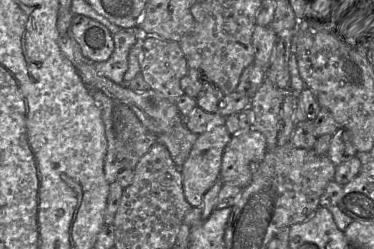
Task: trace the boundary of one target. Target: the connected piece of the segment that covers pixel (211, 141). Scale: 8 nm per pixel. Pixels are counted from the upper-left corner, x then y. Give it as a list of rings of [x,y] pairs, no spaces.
[[[221,119],[193,144],[181,169],[184,195],[192,207],[199,206],[206,192],[220,179],[222,155],[231,138],[225,119]]]

